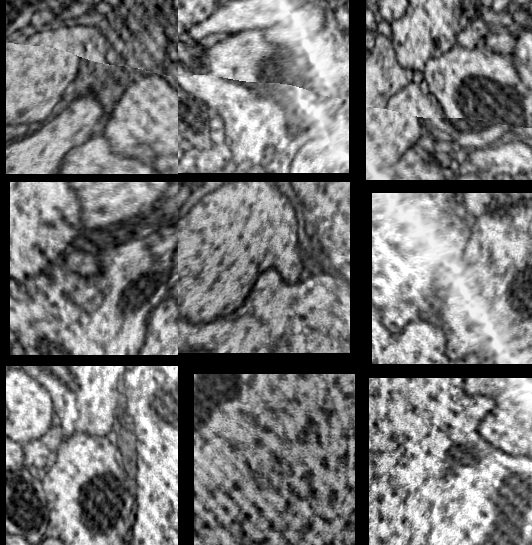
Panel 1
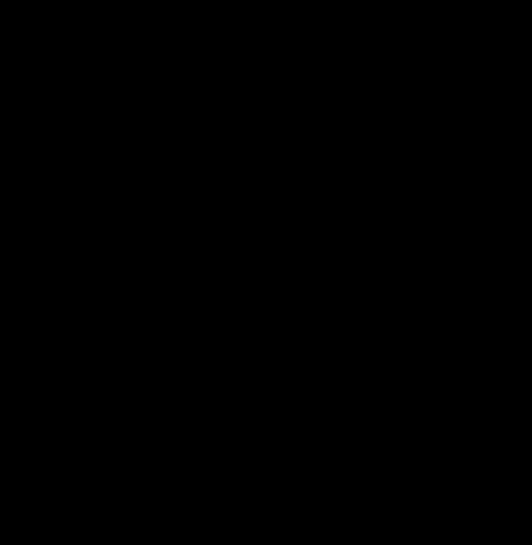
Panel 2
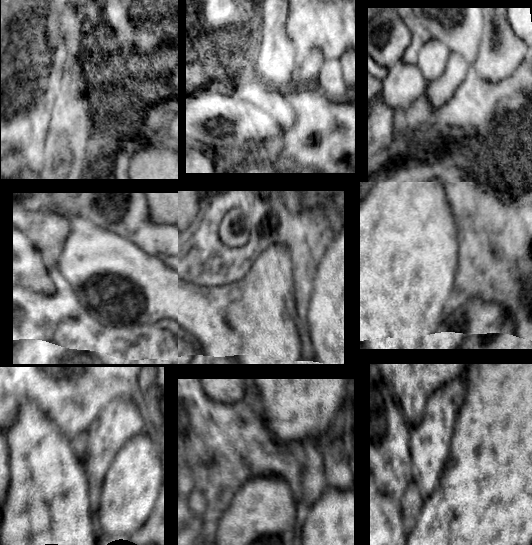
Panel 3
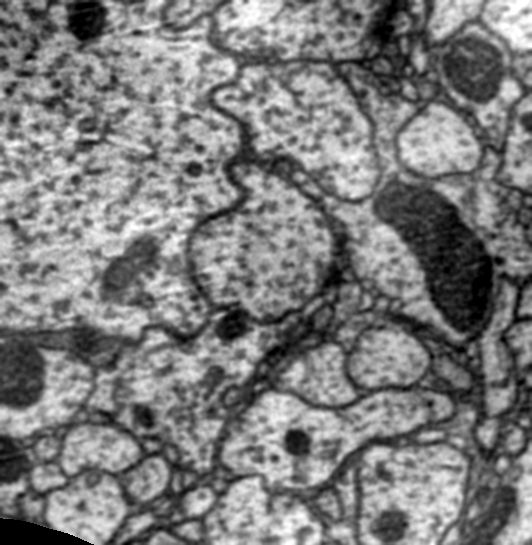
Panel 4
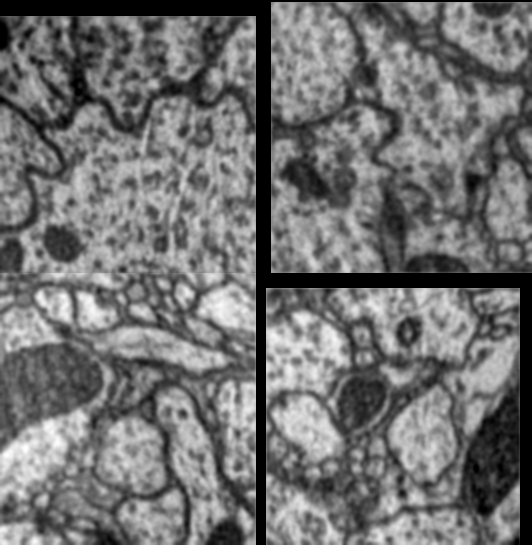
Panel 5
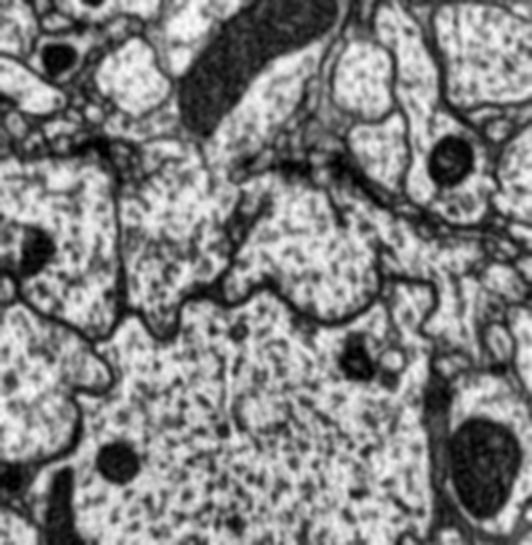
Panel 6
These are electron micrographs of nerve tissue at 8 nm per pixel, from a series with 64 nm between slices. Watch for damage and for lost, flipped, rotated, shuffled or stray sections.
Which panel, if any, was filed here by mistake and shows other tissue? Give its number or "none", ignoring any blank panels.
3

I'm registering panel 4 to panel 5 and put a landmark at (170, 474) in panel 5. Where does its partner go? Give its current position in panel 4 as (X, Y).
(370, 389)

